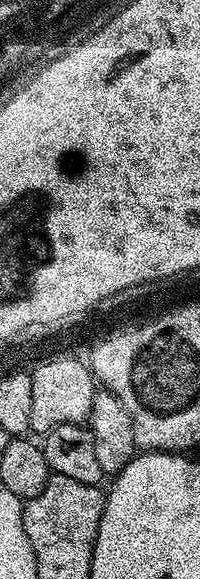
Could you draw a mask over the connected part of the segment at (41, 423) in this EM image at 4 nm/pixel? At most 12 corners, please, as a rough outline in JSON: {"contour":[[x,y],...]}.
{"contour":[[73,356],[31,372],[31,429],[85,424],[99,391]]}

